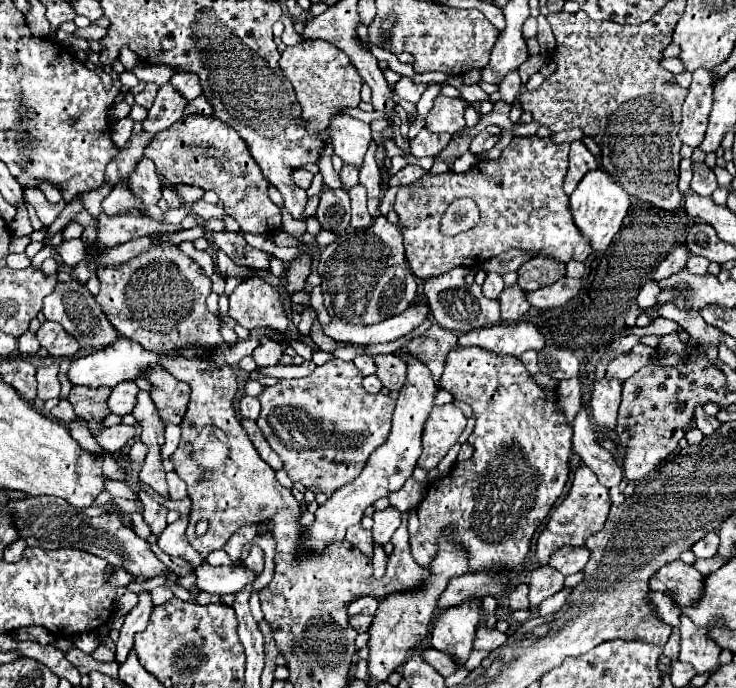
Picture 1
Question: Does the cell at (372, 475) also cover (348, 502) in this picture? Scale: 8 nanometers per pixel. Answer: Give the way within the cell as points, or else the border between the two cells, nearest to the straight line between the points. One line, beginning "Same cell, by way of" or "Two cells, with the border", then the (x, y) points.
Same cell, by way of (367, 495)

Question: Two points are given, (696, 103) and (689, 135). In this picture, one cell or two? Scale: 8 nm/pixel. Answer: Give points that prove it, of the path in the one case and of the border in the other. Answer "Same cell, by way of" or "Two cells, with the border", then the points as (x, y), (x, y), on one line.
Same cell, by way of (692, 119)

